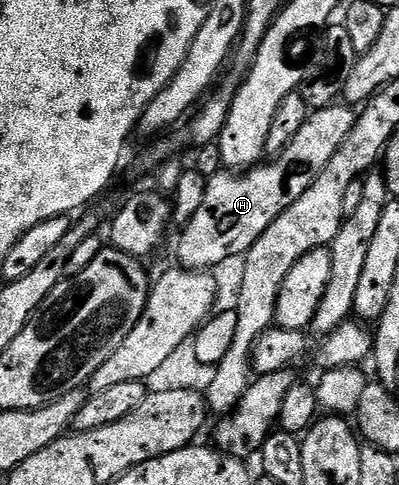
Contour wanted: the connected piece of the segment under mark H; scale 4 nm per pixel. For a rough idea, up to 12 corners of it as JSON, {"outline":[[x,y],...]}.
{"outline":[[309,111],[269,164],[209,177],[176,244],[186,268],[243,257],[346,142],[357,113]]}

